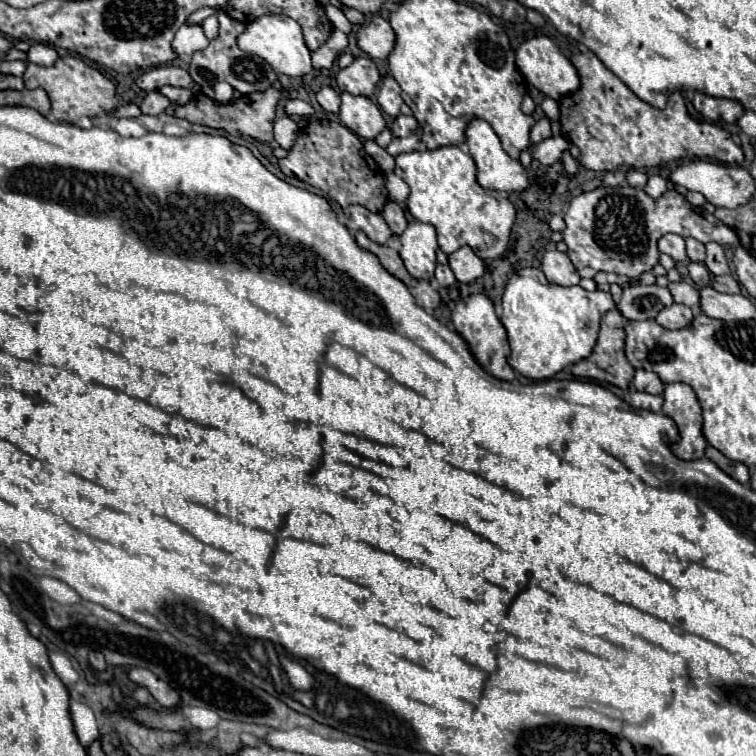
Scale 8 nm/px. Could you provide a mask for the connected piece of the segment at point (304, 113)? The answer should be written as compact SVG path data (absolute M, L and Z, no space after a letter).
M290 99L284 105L284 109L288 115L298 115L298 117L312 117L314 115L314 107L302 99Z

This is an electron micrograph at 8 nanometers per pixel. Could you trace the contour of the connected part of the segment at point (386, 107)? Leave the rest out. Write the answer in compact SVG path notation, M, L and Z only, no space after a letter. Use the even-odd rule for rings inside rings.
M390 75L380 83L380 89L378 89L378 105L390 117L398 117L400 115L400 105L402 105L400 87L398 87L398 83Z

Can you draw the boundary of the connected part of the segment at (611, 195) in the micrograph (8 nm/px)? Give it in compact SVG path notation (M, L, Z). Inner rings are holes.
M598 187L574 197L564 221L566 229L562 235L568 245L568 257L576 269L592 267L596 271L620 273L630 279L638 279L658 263L656 243L666 233L682 237L682 231L706 231L706 243L716 241L722 247L738 247L738 237L730 227L718 223L718 219L704 209L692 207L686 197L676 191L666 191L654 201L638 187Z

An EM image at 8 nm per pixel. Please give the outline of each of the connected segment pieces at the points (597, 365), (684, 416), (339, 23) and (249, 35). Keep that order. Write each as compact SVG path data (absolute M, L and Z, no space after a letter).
M618 309L608 311L602 317L600 337L592 355L572 365L572 373L576 377L606 381L620 389L628 389L634 377L634 367L628 363L624 352L626 323L628 319L622 319L622 315L618 315Z
M686 383L666 385L662 413L672 417L680 429L680 441L672 447L674 453L684 461L704 457L706 439L702 435L702 409L692 387Z
M326 5L324 7L326 9L326 15L328 15L328 19L332 21L332 25L336 27L336 29L340 29L340 31L344 31L344 33L350 33L350 21L344 17L344 13L338 9L338 7L334 7L334 5Z
M264 15L254 19L252 23L246 25L246 31L238 37L238 47L242 51L262 57L276 73L294 77L294 75L306 75L312 71L310 51L302 39L302 29L294 19L286 15Z

